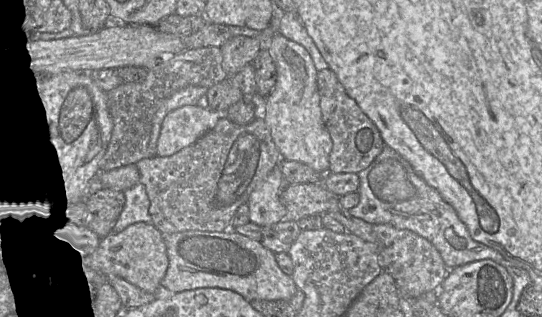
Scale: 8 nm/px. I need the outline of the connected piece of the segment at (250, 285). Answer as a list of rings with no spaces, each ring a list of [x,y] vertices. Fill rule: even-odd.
[[[233,229],[222,232],[185,231],[164,235],[168,268],[161,281],[161,286],[178,293],[198,288],[220,288],[236,292],[247,301],[285,300],[290,301],[298,287],[292,276],[284,273],[275,259],[275,253],[267,249],[260,241],[256,241],[237,233]]]

